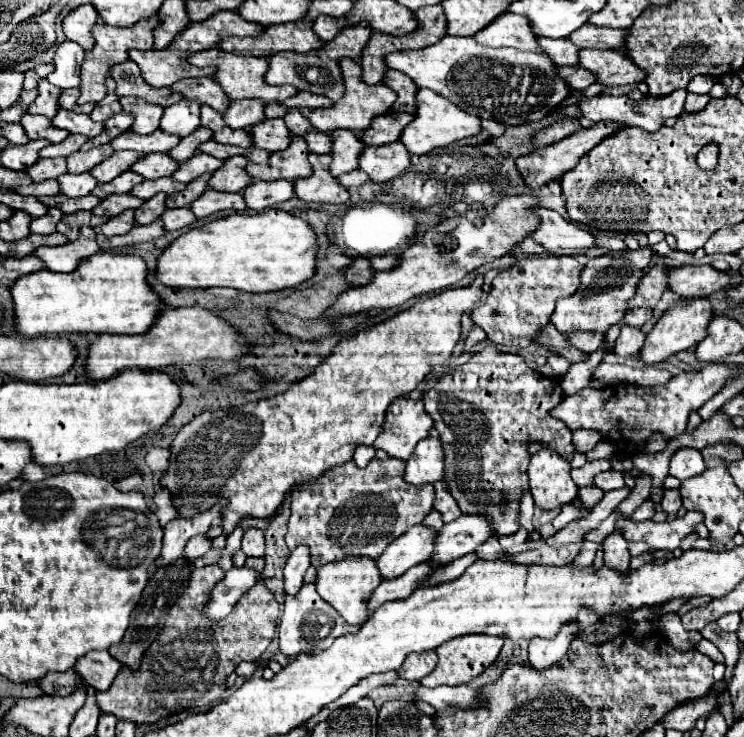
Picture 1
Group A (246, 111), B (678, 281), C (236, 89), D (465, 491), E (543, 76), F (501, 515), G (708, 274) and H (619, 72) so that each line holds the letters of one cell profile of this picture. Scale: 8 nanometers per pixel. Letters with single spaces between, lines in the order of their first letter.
A
B G
C
D F
E
H

